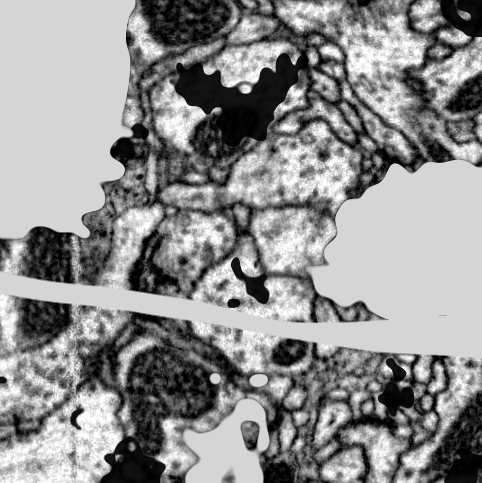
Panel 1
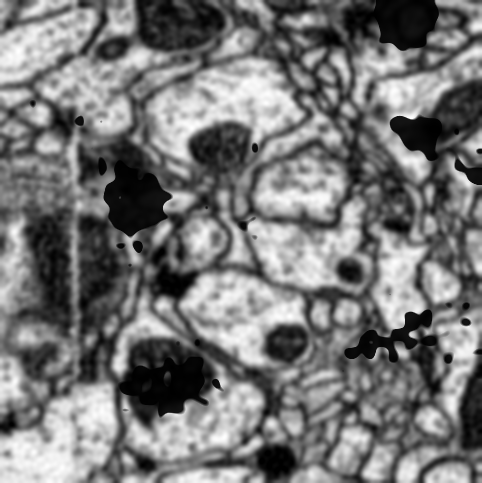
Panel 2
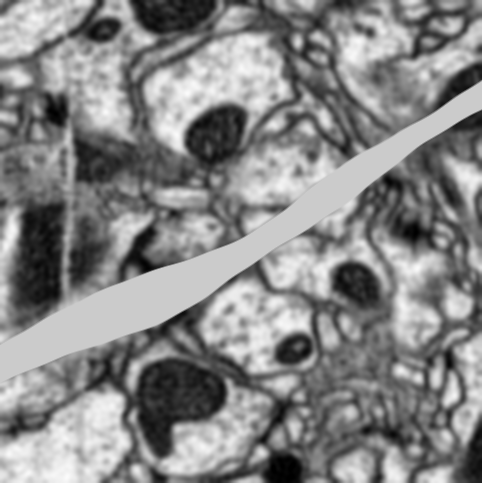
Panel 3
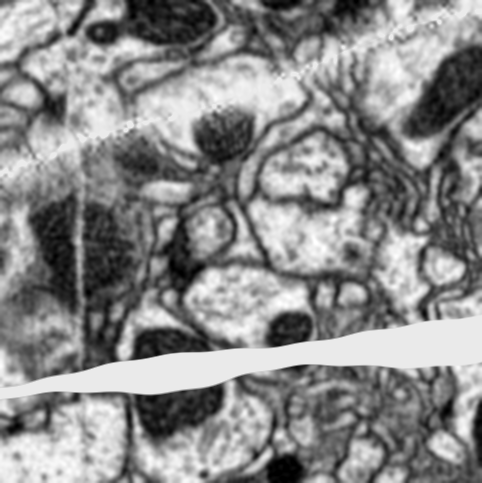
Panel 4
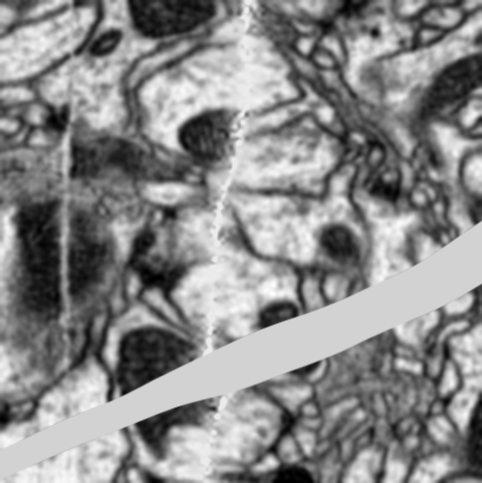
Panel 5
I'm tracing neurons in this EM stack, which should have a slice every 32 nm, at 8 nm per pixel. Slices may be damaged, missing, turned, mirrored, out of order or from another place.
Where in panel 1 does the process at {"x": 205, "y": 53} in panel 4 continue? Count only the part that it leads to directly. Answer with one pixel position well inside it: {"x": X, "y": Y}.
{"x": 253, "y": 28}

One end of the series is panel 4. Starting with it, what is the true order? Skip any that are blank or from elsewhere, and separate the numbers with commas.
4, 2, 5, 3, 1

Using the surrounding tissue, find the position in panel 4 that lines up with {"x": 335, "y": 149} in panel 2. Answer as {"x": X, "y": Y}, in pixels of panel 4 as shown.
{"x": 339, "y": 131}

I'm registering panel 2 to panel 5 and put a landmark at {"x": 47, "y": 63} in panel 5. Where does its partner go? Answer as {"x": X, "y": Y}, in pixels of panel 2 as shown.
{"x": 50, "y": 61}

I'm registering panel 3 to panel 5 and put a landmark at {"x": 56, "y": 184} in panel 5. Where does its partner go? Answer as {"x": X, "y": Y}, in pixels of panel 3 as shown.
{"x": 61, "y": 185}

